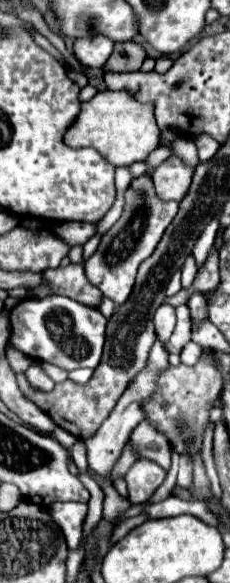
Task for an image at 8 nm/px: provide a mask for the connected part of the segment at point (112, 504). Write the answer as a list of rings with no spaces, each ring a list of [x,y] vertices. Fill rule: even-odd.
[[[88,469],[88,473],[99,484],[105,493],[105,499],[103,502],[104,519],[113,523],[119,515],[134,505],[128,499],[121,497],[110,481],[103,479],[91,469]]]

